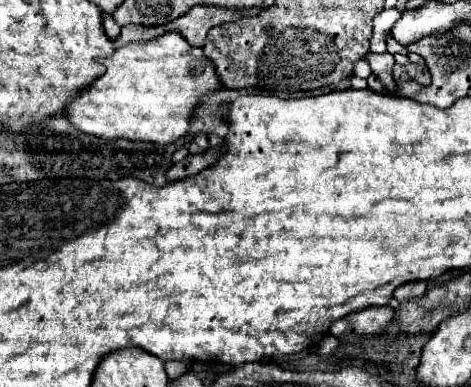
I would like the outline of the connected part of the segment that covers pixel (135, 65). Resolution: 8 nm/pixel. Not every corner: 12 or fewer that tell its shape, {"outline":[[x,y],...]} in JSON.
{"outline":[[180,33],[104,58],[64,117],[168,145],[220,87]]}

